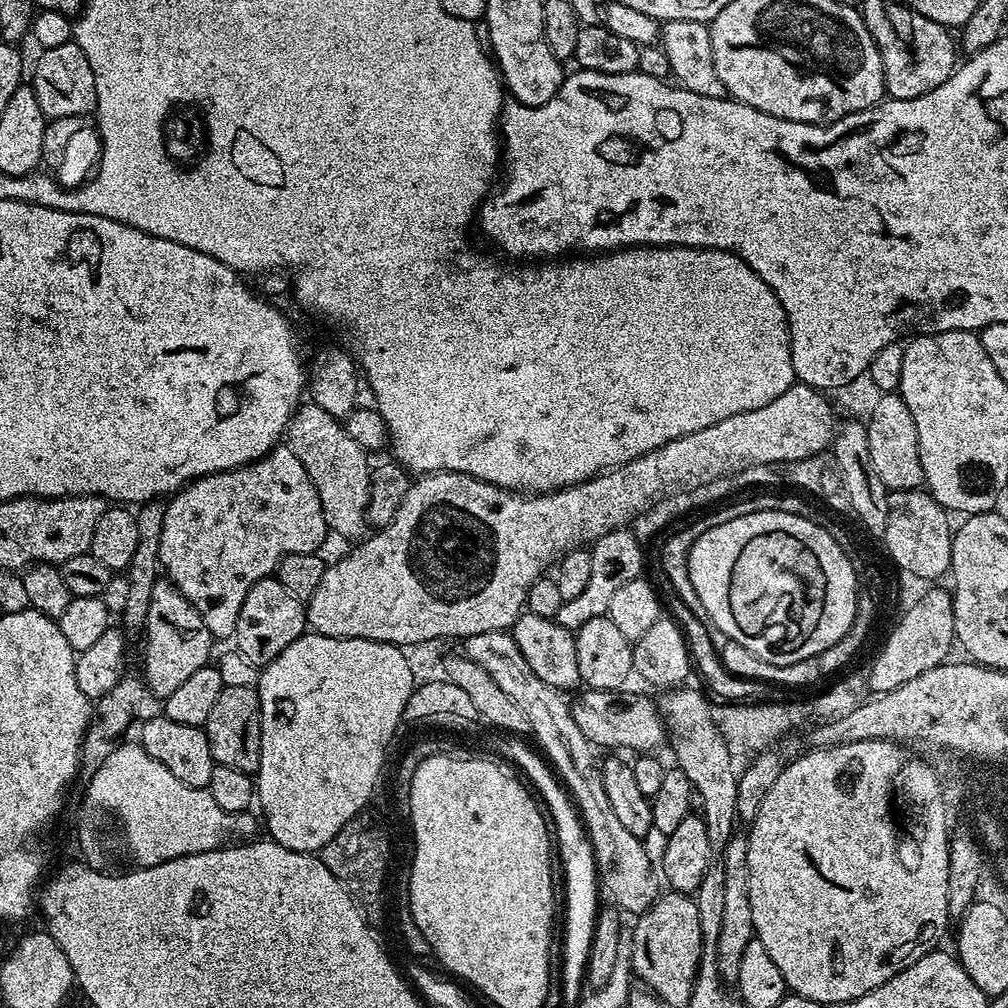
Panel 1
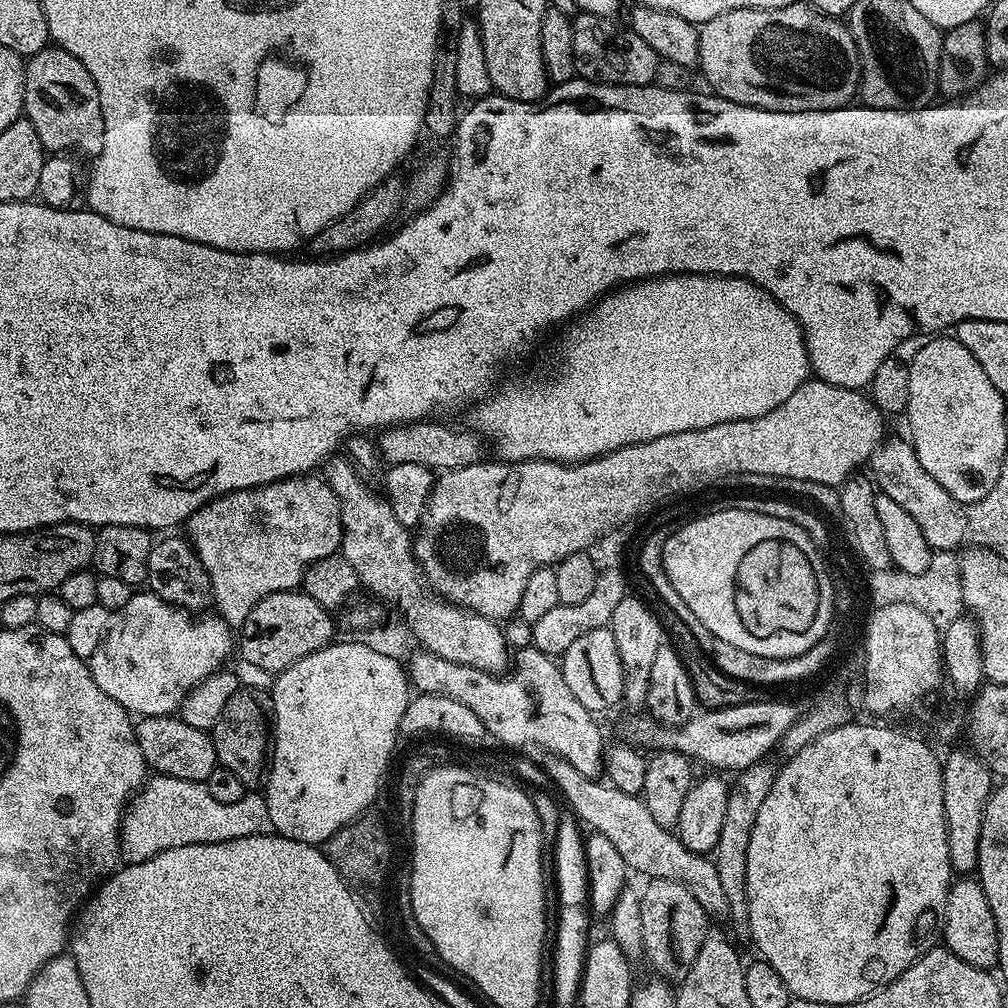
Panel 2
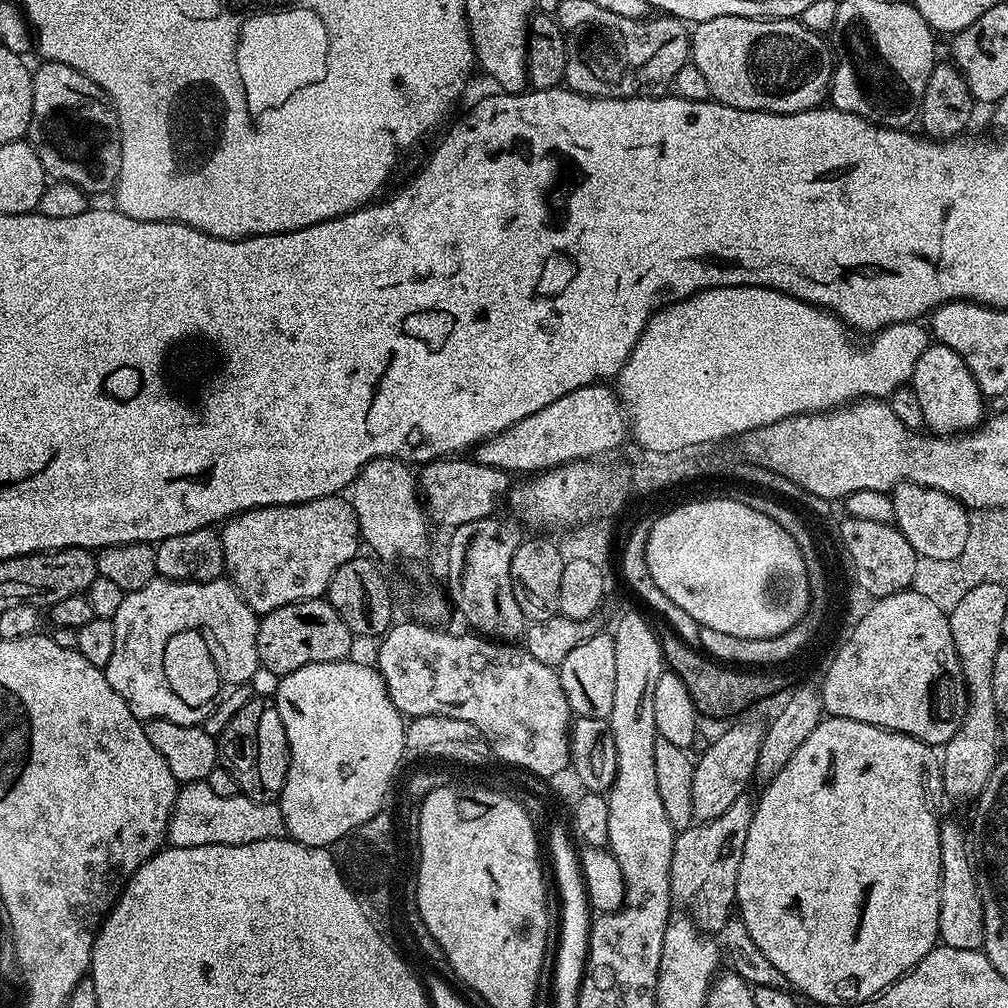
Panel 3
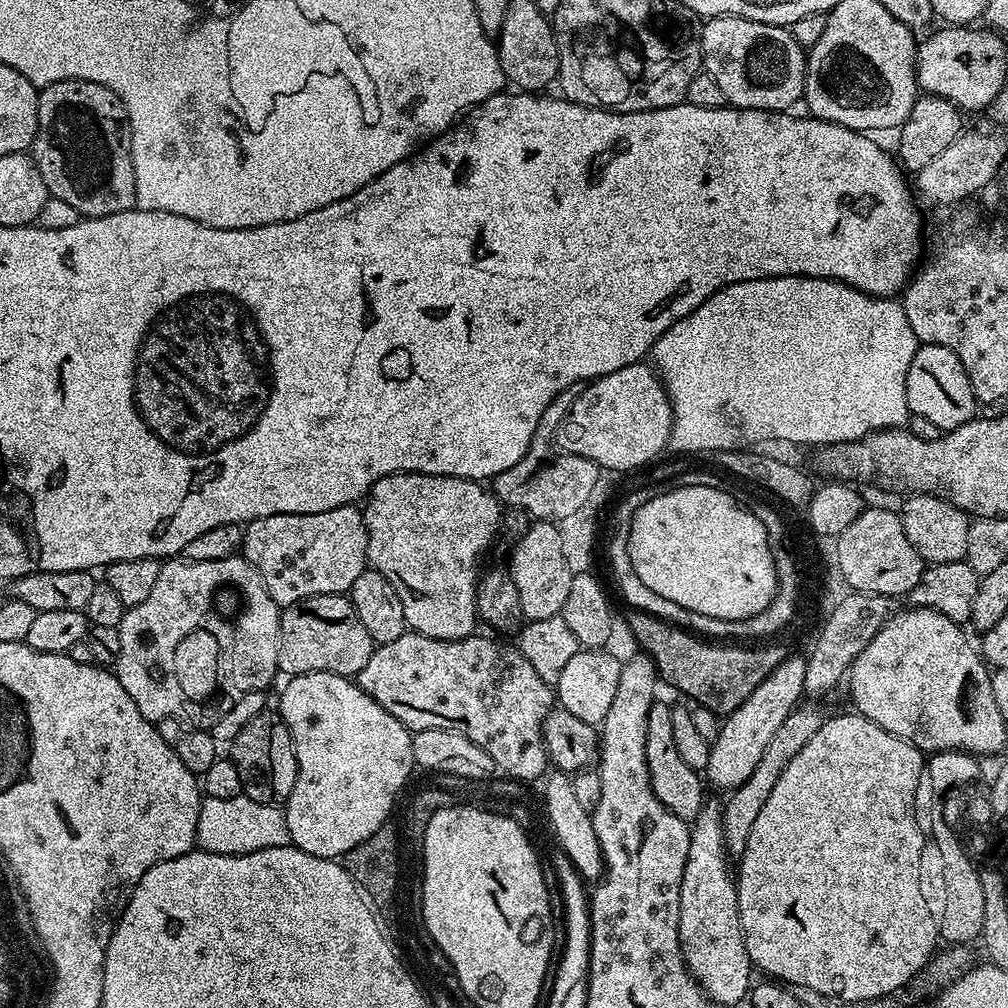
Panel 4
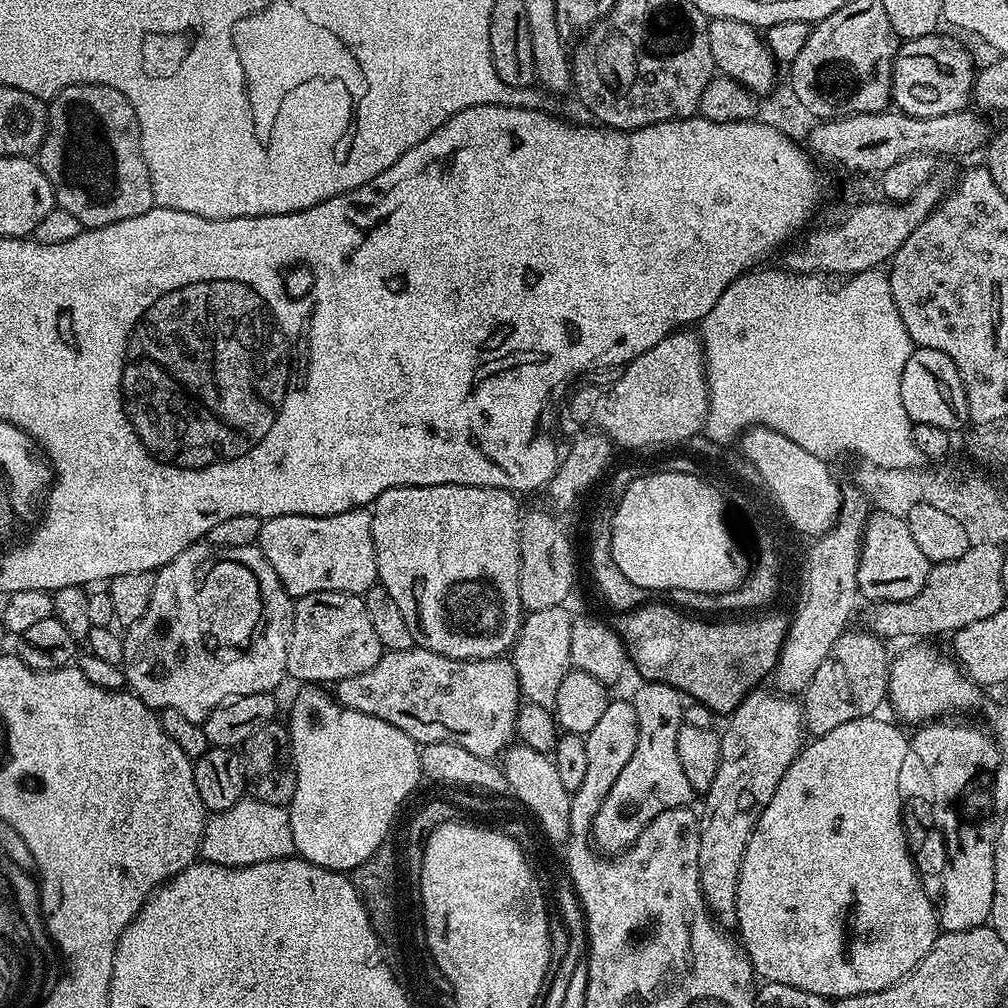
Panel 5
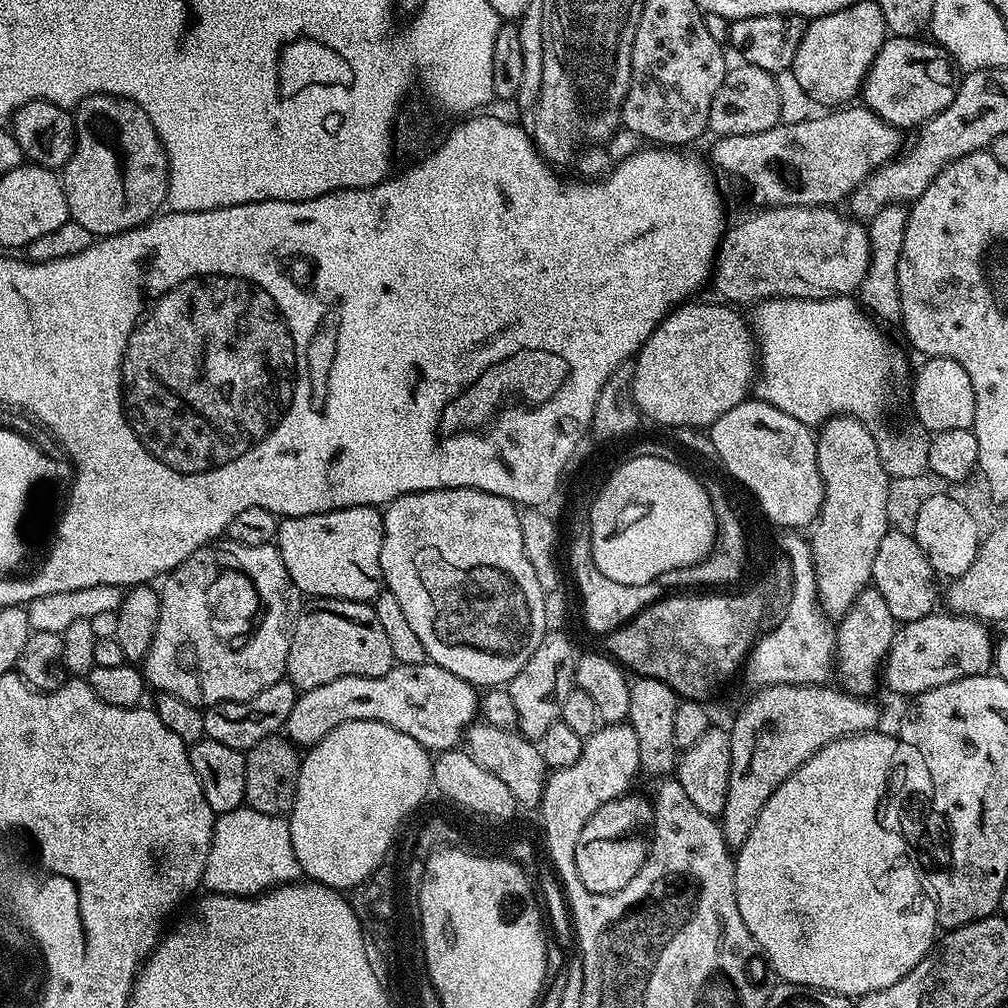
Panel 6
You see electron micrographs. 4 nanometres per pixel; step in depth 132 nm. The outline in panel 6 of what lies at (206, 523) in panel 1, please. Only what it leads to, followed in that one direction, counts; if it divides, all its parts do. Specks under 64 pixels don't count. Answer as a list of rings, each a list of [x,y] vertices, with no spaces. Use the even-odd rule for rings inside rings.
[[[358,506],[309,516],[290,516],[279,521],[275,546],[297,590],[308,598],[375,601],[384,588],[382,574],[382,538],[384,517],[379,507]]]

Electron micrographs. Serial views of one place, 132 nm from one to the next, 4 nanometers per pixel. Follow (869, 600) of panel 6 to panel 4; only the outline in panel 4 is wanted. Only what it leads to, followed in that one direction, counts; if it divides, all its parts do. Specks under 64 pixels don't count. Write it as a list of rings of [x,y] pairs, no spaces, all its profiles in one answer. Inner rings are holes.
[[[801,703],[786,718],[786,722],[782,722],[778,730],[774,730],[774,738],[770,738],[770,746],[766,746],[758,766],[754,766],[754,774],[750,774],[750,778],[742,782],[742,786],[731,789],[729,796],[732,797],[722,806],[724,839],[729,853],[743,853],[746,842],[750,838],[750,830],[754,830],[754,818],[758,818],[758,810],[766,806],[766,798],[770,798],[770,790],[774,790],[778,778],[782,778],[782,770],[786,770],[786,766],[790,766],[790,758],[794,758],[794,754],[798,754],[798,750],[802,750],[802,746],[806,746],[806,742],[810,742],[814,734],[818,734],[825,719],[825,713],[820,713],[814,705]]]

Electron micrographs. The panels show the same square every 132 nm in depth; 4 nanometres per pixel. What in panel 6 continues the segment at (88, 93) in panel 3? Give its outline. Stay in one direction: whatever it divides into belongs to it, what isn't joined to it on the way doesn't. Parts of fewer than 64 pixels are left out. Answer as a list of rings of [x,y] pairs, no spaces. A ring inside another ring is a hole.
[[[93,92],[91,96],[85,96],[77,103],[74,109],[74,123],[76,125],[76,146],[72,150],[72,157],[62,169],[62,183],[68,203],[69,217],[74,222],[78,222],[78,226],[86,226],[86,230],[90,230],[93,238],[103,238],[117,236],[119,232],[136,228],[139,224],[144,224],[157,215],[165,207],[168,198],[168,155],[154,130],[154,122],[146,118],[146,110],[142,110],[142,106],[138,106],[133,100],[125,100],[123,96],[107,96],[105,92]]]

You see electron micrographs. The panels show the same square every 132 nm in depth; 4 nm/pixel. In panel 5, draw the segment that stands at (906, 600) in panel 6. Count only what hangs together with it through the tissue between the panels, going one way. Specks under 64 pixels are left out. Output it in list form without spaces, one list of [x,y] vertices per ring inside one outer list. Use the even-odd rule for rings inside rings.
[[[873,511],[868,517],[868,524],[864,527],[864,536],[860,546],[860,561],[858,562],[858,586],[860,587],[860,596],[868,602],[879,602],[881,600],[909,600],[914,598],[914,594],[918,594],[918,590],[922,590],[922,586],[928,577],[930,561],[926,558],[926,554],[922,554],[922,549],[918,547],[918,542],[914,542],[914,534],[910,534],[910,526],[907,519],[895,517],[893,514],[884,513],[882,511]]]

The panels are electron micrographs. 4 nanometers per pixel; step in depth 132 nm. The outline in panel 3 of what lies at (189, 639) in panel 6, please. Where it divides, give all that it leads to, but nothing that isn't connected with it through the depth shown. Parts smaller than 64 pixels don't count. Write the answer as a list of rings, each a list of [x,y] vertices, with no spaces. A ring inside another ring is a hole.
[[[227,578],[219,580],[151,580],[142,590],[125,595],[118,614],[111,617],[114,626],[114,651],[110,662],[104,667],[104,676],[122,694],[132,713],[145,720],[169,720],[185,723],[186,716],[179,704],[177,694],[165,683],[163,660],[164,640],[182,628],[195,630],[192,624],[208,624],[212,612],[240,612],[240,630],[250,638],[258,638],[260,621],[256,611],[245,602],[235,584]]]

